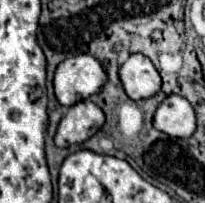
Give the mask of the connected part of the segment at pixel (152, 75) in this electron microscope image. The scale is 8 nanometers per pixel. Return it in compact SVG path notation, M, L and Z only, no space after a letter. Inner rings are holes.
M130 54L130 58L120 66L118 76L132 100L150 98L160 90L160 74L144 54Z

